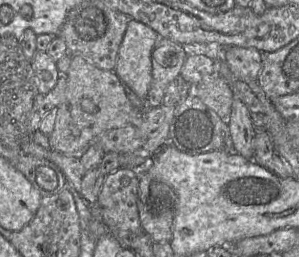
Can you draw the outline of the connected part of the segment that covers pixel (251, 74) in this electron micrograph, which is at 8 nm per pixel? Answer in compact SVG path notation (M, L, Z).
M229 46L223 49L222 58L237 78L257 80L262 65L262 53L257 49Z

